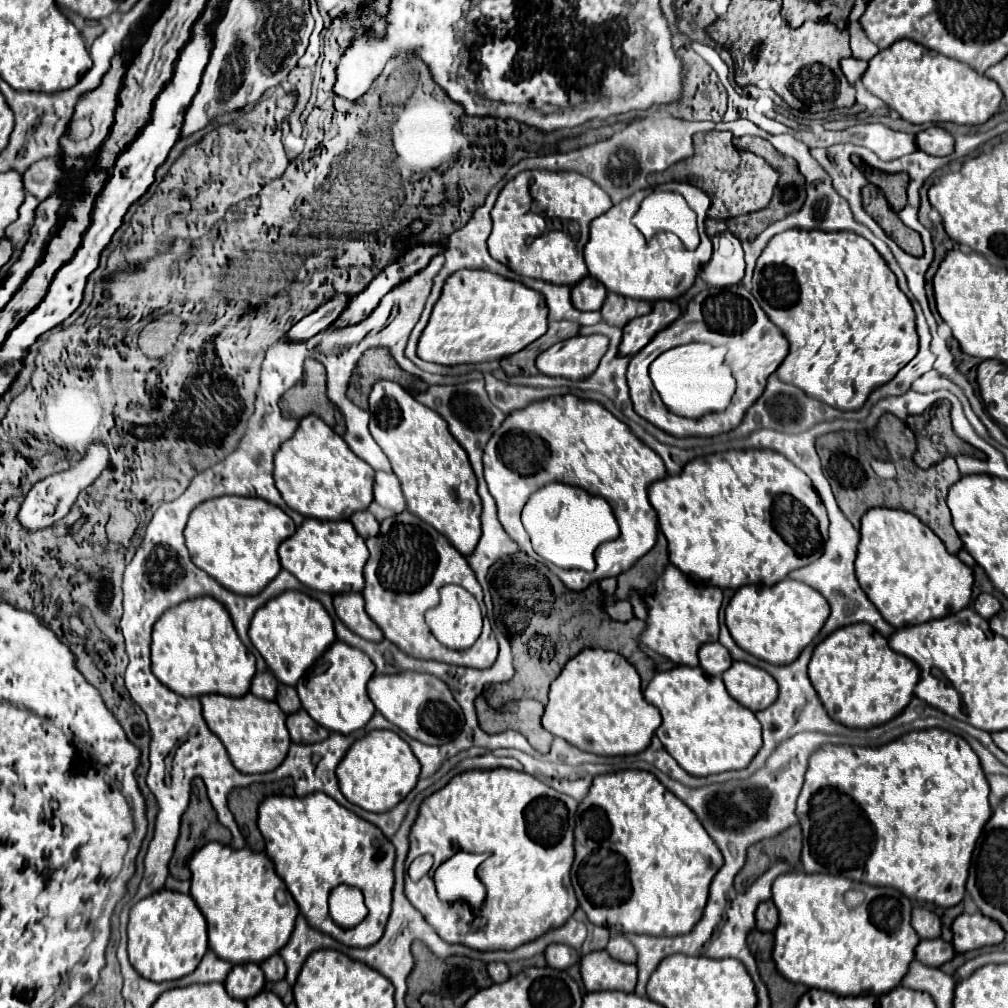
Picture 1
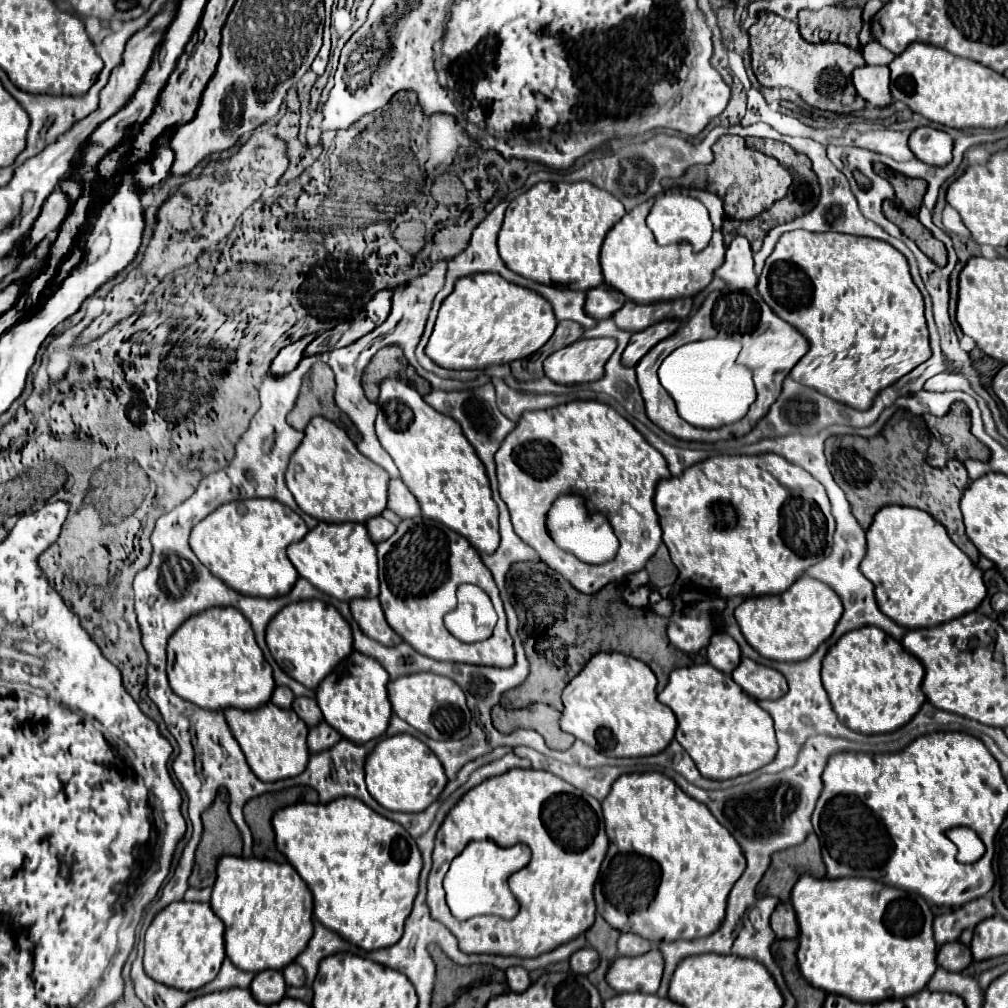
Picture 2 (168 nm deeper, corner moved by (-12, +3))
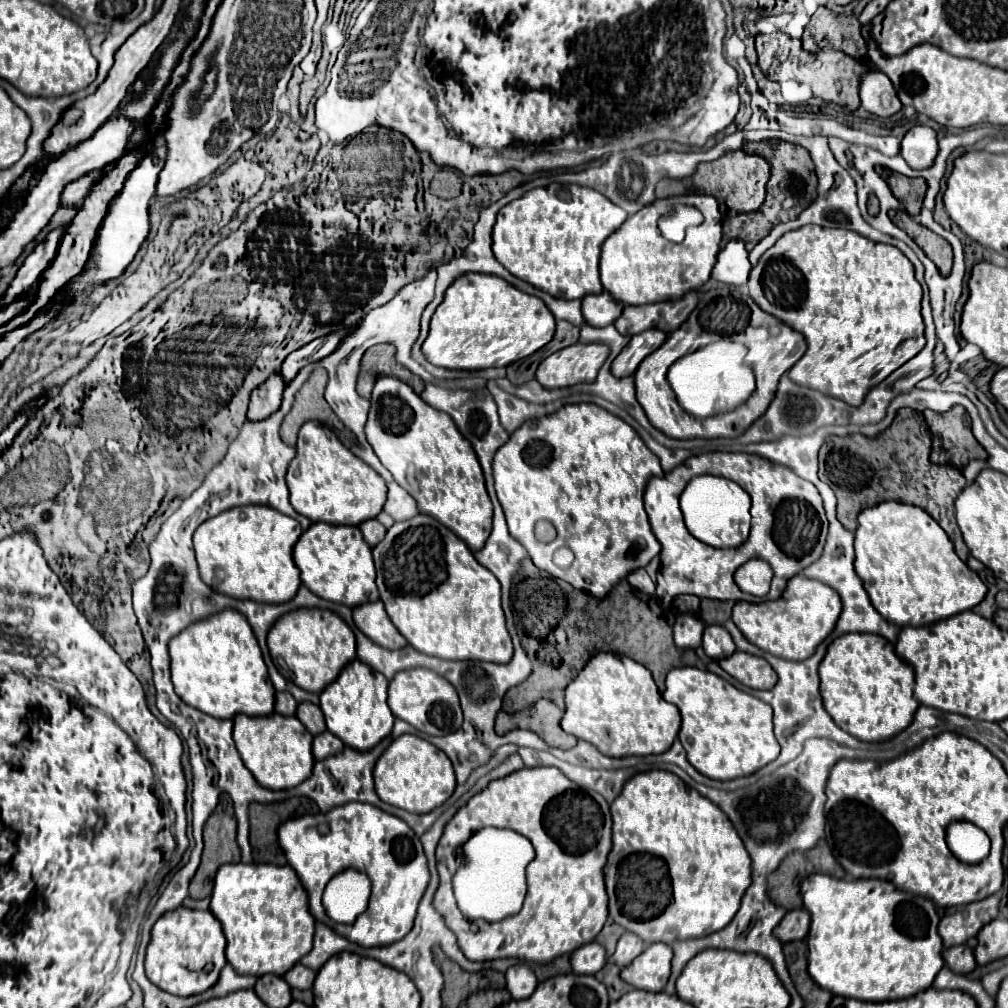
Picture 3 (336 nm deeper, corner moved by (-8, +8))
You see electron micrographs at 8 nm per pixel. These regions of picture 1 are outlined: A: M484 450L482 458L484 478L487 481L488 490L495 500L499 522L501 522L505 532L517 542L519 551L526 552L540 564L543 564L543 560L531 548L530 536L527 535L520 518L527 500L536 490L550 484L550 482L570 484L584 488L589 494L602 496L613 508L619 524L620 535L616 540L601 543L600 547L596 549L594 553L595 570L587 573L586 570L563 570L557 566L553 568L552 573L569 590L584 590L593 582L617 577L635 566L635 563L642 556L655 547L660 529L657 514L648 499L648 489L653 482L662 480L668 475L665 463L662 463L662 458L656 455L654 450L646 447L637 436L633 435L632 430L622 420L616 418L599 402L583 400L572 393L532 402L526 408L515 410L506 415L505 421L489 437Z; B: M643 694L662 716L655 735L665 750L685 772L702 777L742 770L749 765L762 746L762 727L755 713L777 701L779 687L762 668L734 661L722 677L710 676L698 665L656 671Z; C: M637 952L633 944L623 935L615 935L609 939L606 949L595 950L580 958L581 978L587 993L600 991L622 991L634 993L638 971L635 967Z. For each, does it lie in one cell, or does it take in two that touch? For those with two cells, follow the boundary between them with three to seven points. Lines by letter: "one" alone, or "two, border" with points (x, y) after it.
A: one
B: two, border (722, 677), (726, 691), (754, 713)
C: two, border (606, 949), (613, 958), (621, 962), (634, 963)

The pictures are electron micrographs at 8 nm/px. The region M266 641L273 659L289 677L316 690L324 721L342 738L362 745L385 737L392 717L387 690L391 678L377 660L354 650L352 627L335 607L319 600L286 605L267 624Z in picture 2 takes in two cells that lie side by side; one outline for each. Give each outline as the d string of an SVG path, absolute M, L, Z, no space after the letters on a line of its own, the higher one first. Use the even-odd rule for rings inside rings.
M319 600L286 605L267 624L266 643L273 659L283 671L307 687L316 690L319 684L354 650L352 627L333 606Z
M353 650L336 669L316 687L316 701L326 724L336 729L342 738L362 745L369 740L385 737L392 717L387 685L391 678L373 657Z

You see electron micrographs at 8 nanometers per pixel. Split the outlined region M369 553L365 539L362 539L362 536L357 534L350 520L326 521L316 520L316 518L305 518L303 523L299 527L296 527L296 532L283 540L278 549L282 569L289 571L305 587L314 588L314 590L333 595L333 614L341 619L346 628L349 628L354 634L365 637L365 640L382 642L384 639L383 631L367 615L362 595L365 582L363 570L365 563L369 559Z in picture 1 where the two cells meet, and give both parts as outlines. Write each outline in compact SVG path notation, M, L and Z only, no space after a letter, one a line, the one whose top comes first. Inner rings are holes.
M305 518L296 532L281 542L278 549L282 569L289 571L305 587L331 595L360 592L364 587L363 570L369 559L365 539L357 534L350 520Z
M362 591L334 595L333 605L333 614L337 615L351 632L371 642L382 642L383 631L367 615Z

